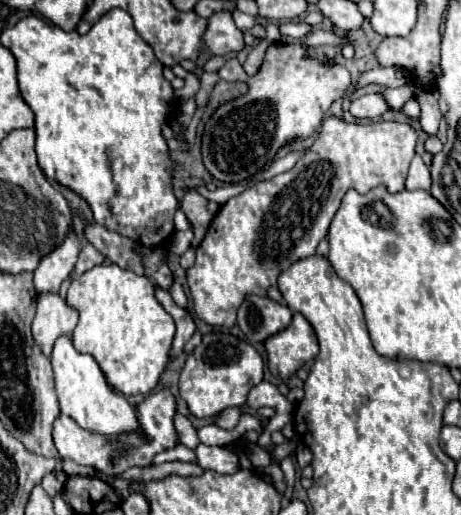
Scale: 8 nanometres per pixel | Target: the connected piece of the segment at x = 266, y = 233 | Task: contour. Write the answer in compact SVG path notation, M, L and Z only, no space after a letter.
M329 116L323 128L303 158L293 166L293 170L273 176L271 180L257 182L243 190L239 196L231 198L221 206L213 218L203 242L197 248L197 262L187 270L187 282L193 296L193 308L197 316L209 326L235 326L237 308L249 294L267 296L271 286L277 286L277 278L291 264L313 256L317 244L327 236L329 222L341 204L345 190L357 188L359 194L367 194L375 186L387 186L389 192L401 192L405 188L407 168L415 156L417 132L409 124L399 122L379 122L369 126L349 124Z

